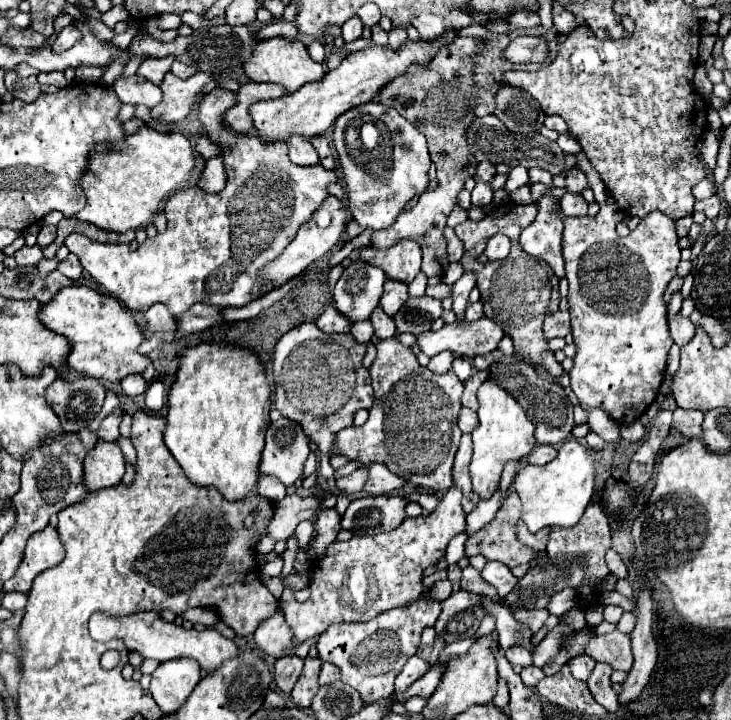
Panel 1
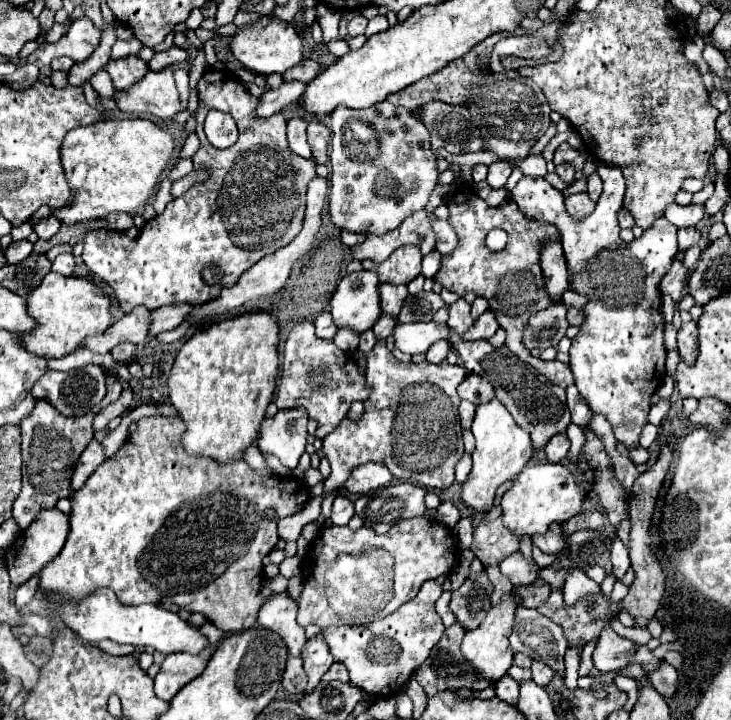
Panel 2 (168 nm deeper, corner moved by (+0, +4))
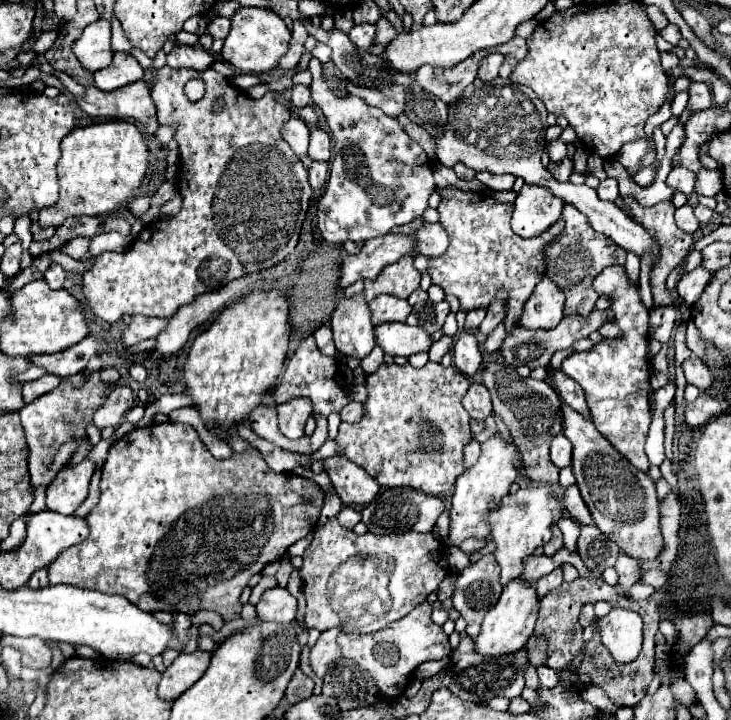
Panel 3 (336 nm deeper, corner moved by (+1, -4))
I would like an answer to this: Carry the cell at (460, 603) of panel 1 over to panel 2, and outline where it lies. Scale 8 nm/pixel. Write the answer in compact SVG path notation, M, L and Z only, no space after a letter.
M482 572L476 578L466 578L466 582L456 592L452 592L450 610L464 630L474 630L480 626L486 612L490 610L492 588L492 582Z

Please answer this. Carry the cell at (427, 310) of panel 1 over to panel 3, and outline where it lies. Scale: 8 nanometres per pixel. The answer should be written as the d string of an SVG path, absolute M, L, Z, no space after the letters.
M447 300L443 302L421 302L421 304L415 304L409 318L407 318L407 324L413 324L413 326L421 326L423 330L427 330L429 334L441 330L445 318L449 314L449 304Z

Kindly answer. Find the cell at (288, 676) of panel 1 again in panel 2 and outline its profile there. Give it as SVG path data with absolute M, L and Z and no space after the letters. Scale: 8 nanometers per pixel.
M288 656L286 670L284 670L284 676L282 676L282 686L290 694L302 694L302 690L306 686L306 674L302 670L302 658Z

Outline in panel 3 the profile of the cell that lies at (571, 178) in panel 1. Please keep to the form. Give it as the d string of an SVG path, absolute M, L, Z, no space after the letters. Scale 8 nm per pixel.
M563 158L563 162L551 162L547 166L547 170L553 174L555 180L559 182L567 182L571 172L573 172L573 160L571 158Z

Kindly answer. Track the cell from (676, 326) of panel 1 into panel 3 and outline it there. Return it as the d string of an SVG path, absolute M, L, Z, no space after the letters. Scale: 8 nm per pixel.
M691 356L689 360L685 360L683 370L685 370L685 378L687 378L689 384L697 386L699 390L709 390L711 388L711 384L713 384L711 372L697 356Z

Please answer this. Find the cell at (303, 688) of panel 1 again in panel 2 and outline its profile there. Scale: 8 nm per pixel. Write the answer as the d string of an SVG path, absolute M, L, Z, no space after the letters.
M322 634L314 636L306 642L306 646L302 650L302 660L304 660L304 672L308 676L308 686L304 688L304 694L310 694L318 686L322 674L334 664L334 658L328 652L328 646L326 646Z

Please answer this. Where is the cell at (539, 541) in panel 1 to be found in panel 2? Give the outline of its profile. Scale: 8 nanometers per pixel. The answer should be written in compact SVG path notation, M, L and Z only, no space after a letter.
M558 524L550 526L550 540L546 540L544 536L532 536L532 544L538 546L542 552L546 554L558 554L564 550L564 538L560 532Z

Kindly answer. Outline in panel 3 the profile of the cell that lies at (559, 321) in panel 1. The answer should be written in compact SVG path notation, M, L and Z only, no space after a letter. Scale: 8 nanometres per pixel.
M593 310L587 318L567 316L553 330L525 330L525 328L517 326L517 330L511 330L505 336L505 340L501 344L501 354L505 358L505 364L509 364L509 366L529 366L531 370L537 368L537 366L547 366L547 362L551 360L551 356L557 350L569 348L573 342L577 342L581 338L587 338L591 332L599 330L605 322L615 322L615 314L611 314L611 310L603 310L603 312Z

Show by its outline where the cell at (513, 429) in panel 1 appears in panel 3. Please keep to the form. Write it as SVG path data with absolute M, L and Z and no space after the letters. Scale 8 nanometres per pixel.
M495 434L493 438L483 442L481 456L479 456L477 464L457 478L455 492L451 498L451 510L449 510L449 516L451 516L449 540L453 546L459 546L467 538L485 540L489 536L489 526L485 520L487 512L489 512L489 504L501 502L501 498L509 492L509 486L517 478L517 470L513 466L515 452L517 452L517 448L513 444L503 442L501 436Z

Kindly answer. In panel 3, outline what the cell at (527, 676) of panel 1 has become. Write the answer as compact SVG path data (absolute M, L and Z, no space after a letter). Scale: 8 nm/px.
M539 666L539 668L537 668L537 676L539 676L539 684L545 686L545 688L553 688L553 686L557 686L557 682L559 682L557 672L551 670L551 668L547 668L547 666Z

